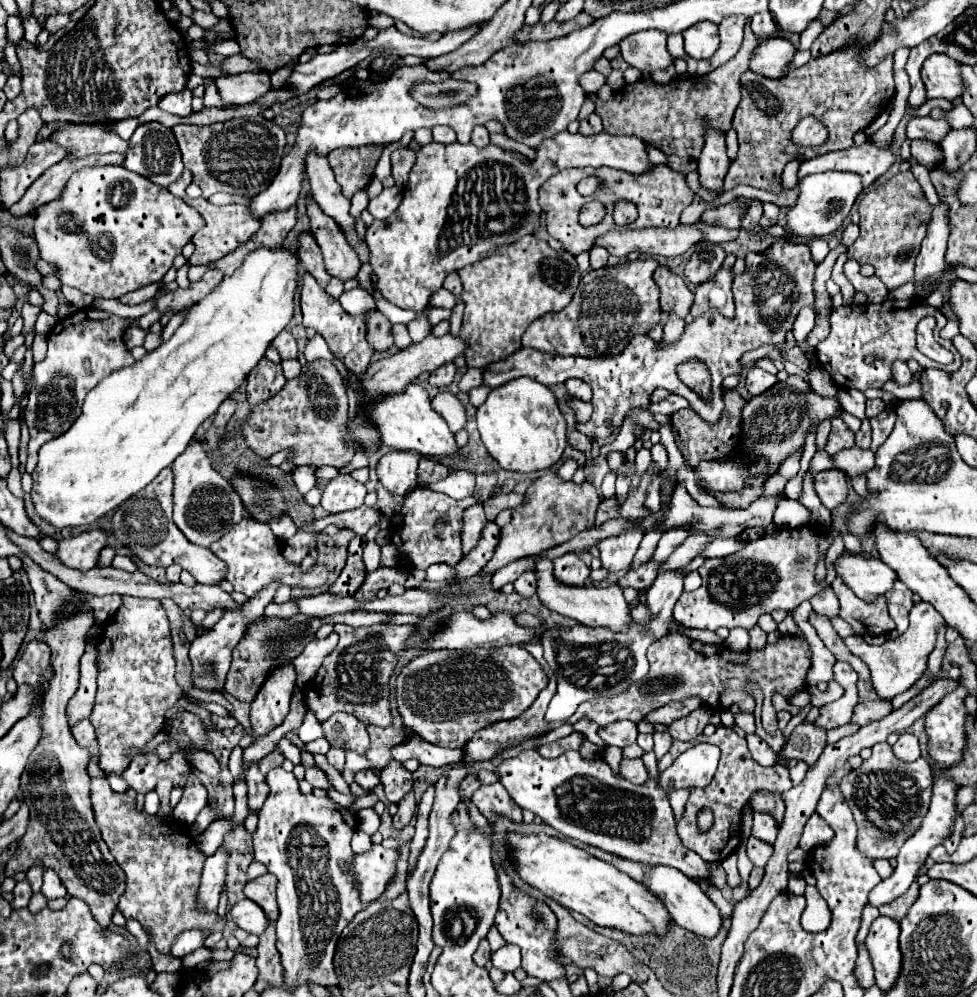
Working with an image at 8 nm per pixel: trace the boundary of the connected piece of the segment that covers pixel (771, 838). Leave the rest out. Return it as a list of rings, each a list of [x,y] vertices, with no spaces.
[[[755,812],[753,832],[751,832],[753,836],[773,844],[777,838],[777,832],[779,832],[779,826],[777,826],[777,820],[773,820],[773,816],[769,816],[767,812]]]

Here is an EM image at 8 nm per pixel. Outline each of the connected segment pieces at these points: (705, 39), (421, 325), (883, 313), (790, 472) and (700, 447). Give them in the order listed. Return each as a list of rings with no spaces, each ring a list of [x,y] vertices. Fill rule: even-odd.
[[[697,22],[695,26],[683,32],[683,38],[685,38],[685,52],[695,60],[711,58],[719,46],[717,24],[713,22]]]
[[[427,318],[413,320],[413,322],[407,324],[407,328],[409,328],[409,336],[411,338],[425,338],[431,332],[431,324],[427,322]]]
[[[923,298],[913,300],[885,300],[881,304],[849,304],[833,308],[831,312],[831,332],[825,340],[821,340],[815,348],[819,364],[831,374],[833,382],[843,388],[881,388],[891,378],[891,366],[897,360],[917,360],[921,368],[945,368],[947,372],[955,372],[961,366],[961,356],[951,340],[940,337],[939,332],[947,324],[945,314],[939,308],[929,306]],[[932,315],[936,318],[935,338],[941,346],[954,355],[951,364],[943,366],[923,356],[915,346],[915,328],[923,316]],[[867,356],[873,356],[873,362],[867,362]]]
[[[801,454],[785,460],[785,462],[781,464],[781,468],[779,468],[779,474],[781,474],[783,478],[787,478],[787,480],[795,478],[795,476],[799,474],[799,458],[801,458]]]
[[[725,390],[723,402],[725,402],[725,416],[721,416],[721,420],[717,424],[705,424],[705,420],[701,420],[701,416],[697,416],[691,408],[679,410],[671,416],[675,442],[677,442],[679,450],[683,452],[685,460],[691,462],[693,468],[701,460],[719,460],[719,458],[727,456],[733,450],[733,446],[737,444],[737,436],[741,434],[739,424],[741,424],[741,410],[745,406],[745,400],[739,396],[737,390]]]

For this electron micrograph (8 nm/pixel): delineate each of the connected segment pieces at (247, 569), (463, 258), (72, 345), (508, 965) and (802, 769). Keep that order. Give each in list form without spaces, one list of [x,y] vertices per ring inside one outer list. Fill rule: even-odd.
[[[243,518],[239,524],[233,526],[231,532],[227,532],[225,536],[221,536],[221,540],[213,542],[211,552],[221,558],[227,564],[227,576],[225,580],[233,584],[235,592],[241,592],[245,596],[253,596],[257,590],[261,590],[267,582],[271,580],[281,580],[283,584],[289,586],[301,586],[301,588],[315,588],[325,584],[327,580],[327,570],[321,564],[315,564],[311,570],[301,572],[299,566],[287,564],[281,556],[283,552],[283,542],[279,542],[279,538],[275,538],[275,534],[271,532],[271,528],[263,522],[251,520],[251,518]]]
[[[559,132],[551,138],[545,138],[535,148],[537,158],[525,160],[521,154],[513,150],[501,150],[495,144],[485,148],[477,148],[475,144],[439,144],[429,142],[417,150],[417,162],[409,172],[409,182],[403,188],[403,200],[389,216],[389,220],[373,220],[367,228],[367,246],[371,252],[369,264],[373,266],[377,280],[377,290],[383,298],[399,308],[423,310],[429,304],[429,296],[441,288],[443,280],[449,272],[455,272],[467,264],[483,260],[491,256],[493,250],[501,246],[509,246],[521,240],[527,234],[533,234],[541,226],[541,206],[537,202],[539,186],[553,176],[555,172],[571,166],[611,166],[621,168],[631,174],[641,174],[649,170],[653,164],[647,158],[645,146],[635,136],[609,136],[607,132],[583,136],[581,132]]]
[[[85,308],[59,320],[49,332],[49,350],[43,362],[33,366],[35,386],[29,392],[29,402],[25,406],[25,418],[29,426],[29,456],[27,472],[31,474],[37,464],[39,448],[69,430],[69,426],[79,418],[85,394],[95,388],[111,372],[131,366],[135,360],[123,342],[123,330],[127,326],[125,318]],[[83,360],[89,360],[91,374],[83,368]]]
[[[507,944],[507,946],[499,948],[495,954],[491,954],[491,962],[495,968],[499,968],[503,972],[515,972],[521,964],[521,952],[517,946]]]
[[[798,761],[797,765],[789,770],[790,778],[794,786],[802,782],[808,769],[809,767],[804,761]]]

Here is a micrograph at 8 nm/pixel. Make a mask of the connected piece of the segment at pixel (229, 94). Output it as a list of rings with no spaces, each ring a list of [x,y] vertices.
[[[243,72],[235,76],[215,78],[217,90],[221,92],[221,100],[227,104],[249,104],[263,96],[269,88],[269,72]]]

